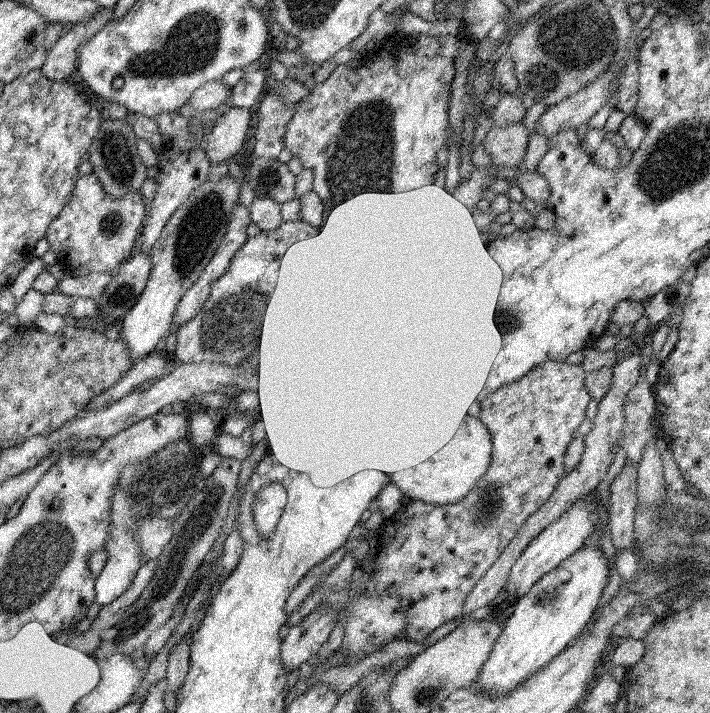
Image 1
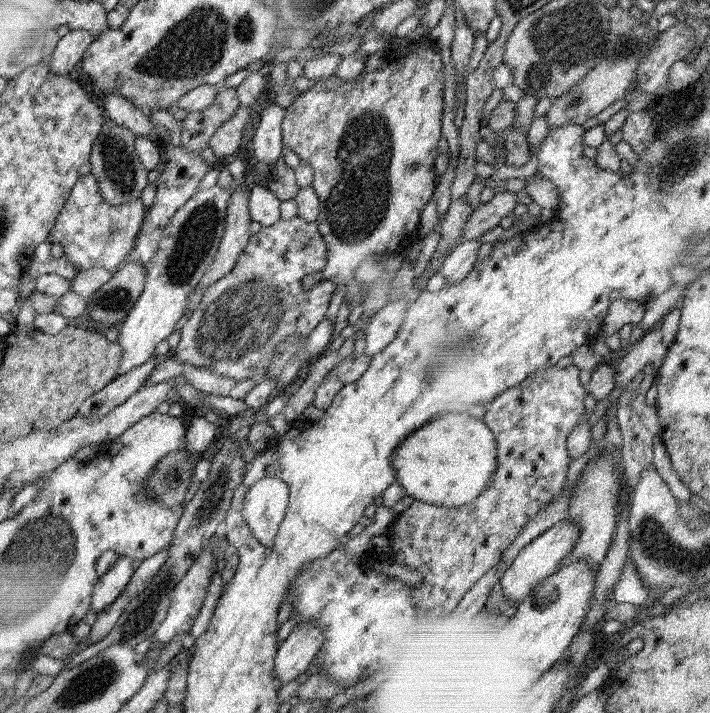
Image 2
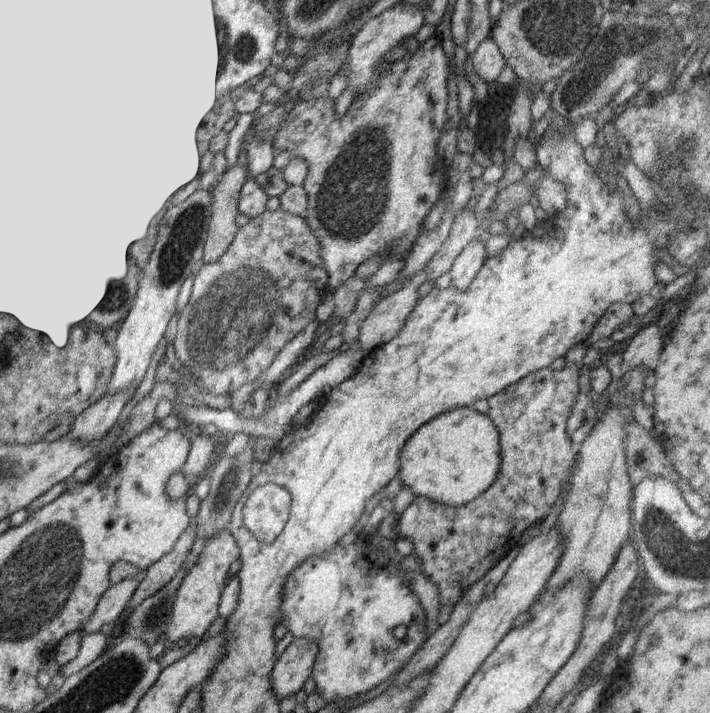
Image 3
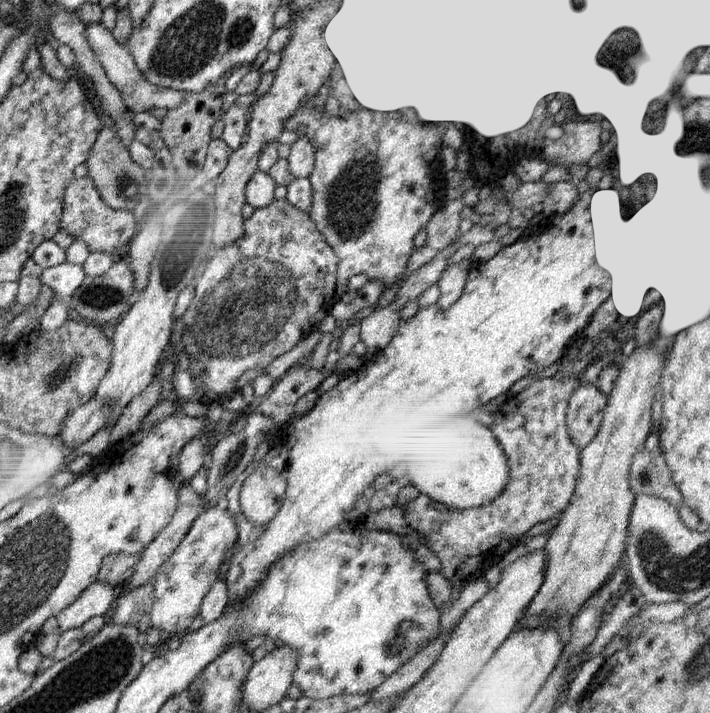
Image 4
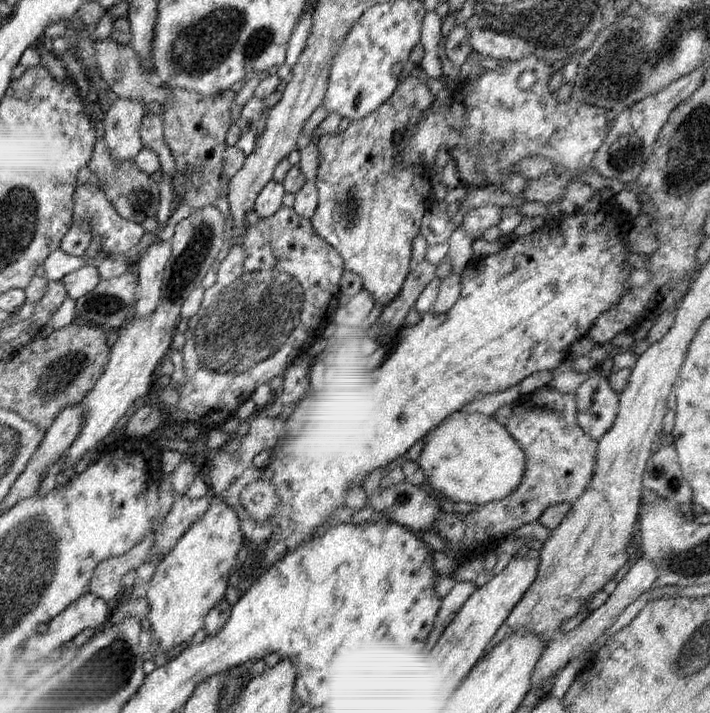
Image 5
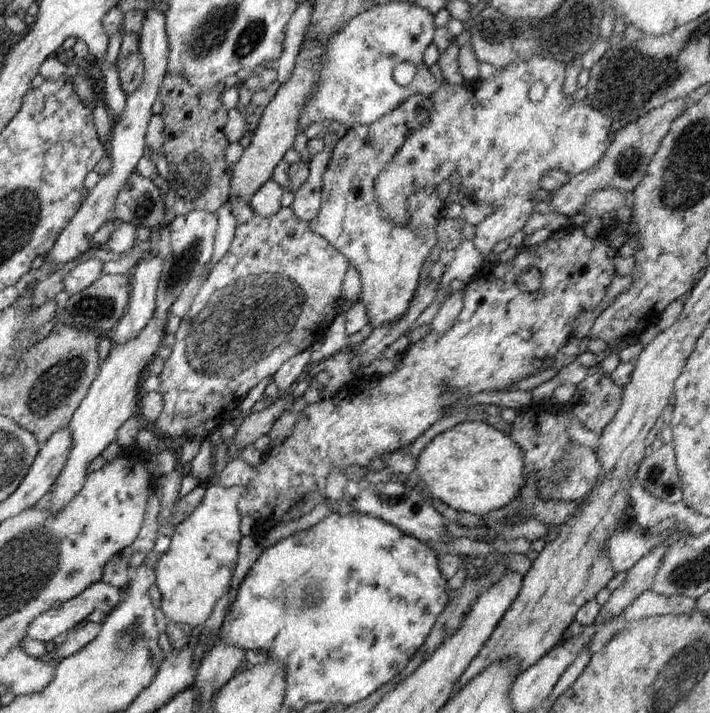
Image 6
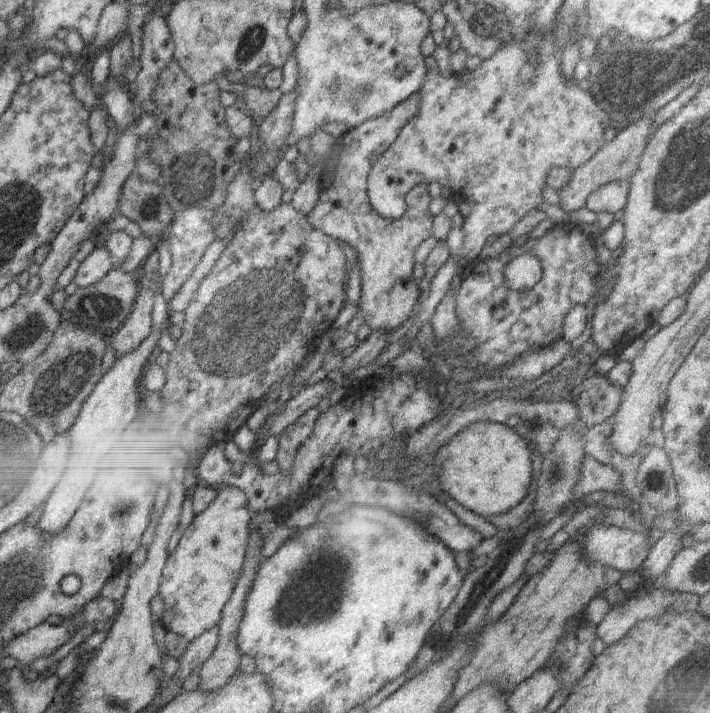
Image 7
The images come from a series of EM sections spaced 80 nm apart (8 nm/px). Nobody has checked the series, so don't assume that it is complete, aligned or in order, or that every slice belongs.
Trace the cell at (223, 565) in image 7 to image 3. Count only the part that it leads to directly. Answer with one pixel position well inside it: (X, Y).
(197, 606)

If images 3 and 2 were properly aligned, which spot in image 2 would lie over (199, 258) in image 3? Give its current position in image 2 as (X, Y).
(210, 266)

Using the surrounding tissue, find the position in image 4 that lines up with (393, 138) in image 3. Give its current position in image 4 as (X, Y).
(395, 145)

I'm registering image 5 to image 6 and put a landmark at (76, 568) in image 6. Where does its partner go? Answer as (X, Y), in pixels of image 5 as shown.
(64, 581)

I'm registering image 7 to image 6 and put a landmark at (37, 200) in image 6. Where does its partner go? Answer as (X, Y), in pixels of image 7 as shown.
(35, 196)

